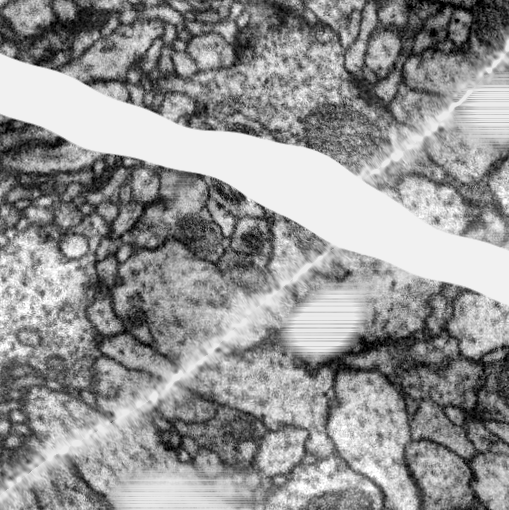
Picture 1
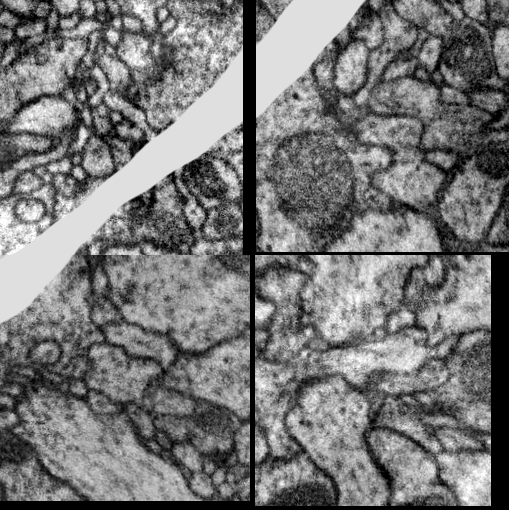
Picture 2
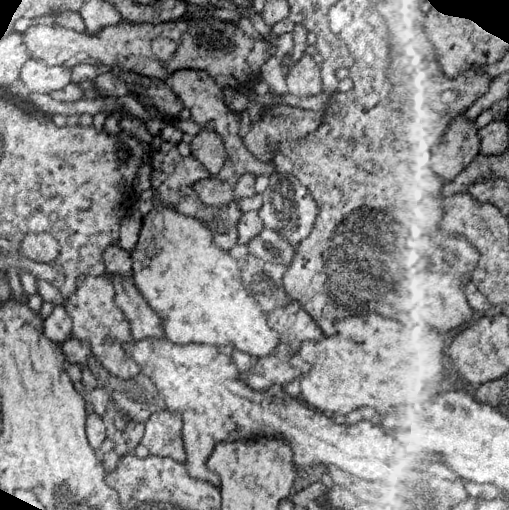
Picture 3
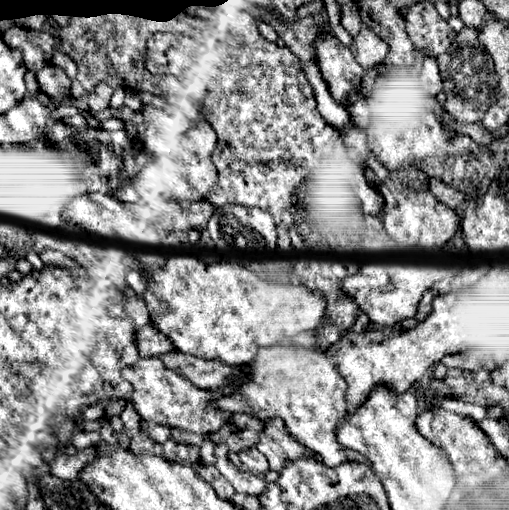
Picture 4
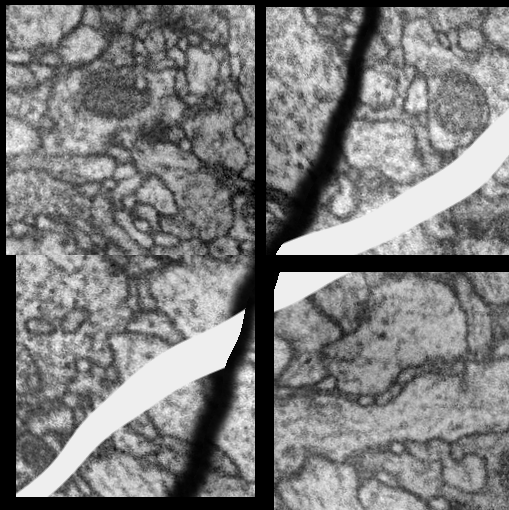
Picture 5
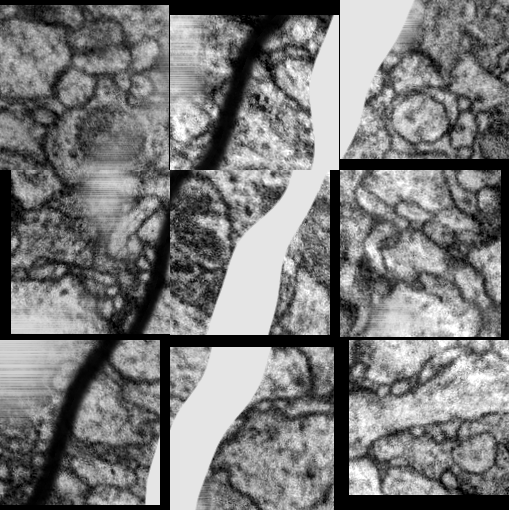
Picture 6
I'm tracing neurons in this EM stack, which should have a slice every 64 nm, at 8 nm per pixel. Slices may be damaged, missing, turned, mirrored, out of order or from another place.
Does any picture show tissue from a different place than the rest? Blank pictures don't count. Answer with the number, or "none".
none

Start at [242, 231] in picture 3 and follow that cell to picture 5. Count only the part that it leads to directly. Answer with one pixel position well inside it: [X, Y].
[224, 252]

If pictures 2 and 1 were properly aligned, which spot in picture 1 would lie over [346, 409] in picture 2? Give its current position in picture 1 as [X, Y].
[386, 413]

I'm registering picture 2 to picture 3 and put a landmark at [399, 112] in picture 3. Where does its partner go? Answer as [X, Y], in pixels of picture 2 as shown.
[221, 14]

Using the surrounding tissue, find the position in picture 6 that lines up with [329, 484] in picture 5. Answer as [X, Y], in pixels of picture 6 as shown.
[355, 478]

